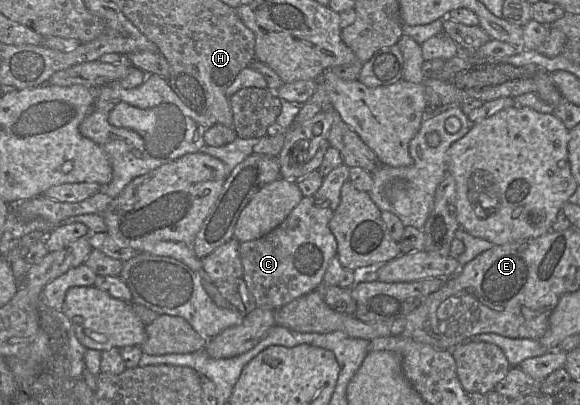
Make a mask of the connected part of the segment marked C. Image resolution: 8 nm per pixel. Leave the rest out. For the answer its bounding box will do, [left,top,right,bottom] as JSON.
[239,197,337,311]

